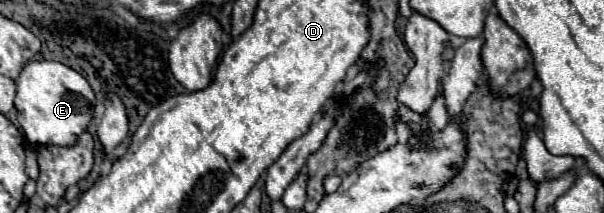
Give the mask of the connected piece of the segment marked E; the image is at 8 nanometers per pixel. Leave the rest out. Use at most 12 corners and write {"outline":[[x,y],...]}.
{"outline":[[66,64],[20,72],[18,122],[32,146],[76,142],[94,92]]}

